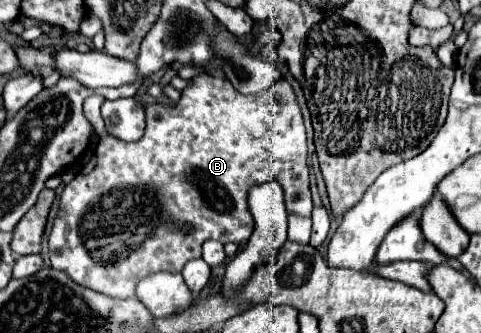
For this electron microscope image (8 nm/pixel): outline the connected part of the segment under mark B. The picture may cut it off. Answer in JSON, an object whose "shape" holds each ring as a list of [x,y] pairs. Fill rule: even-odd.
{"shape":[[[200,74],[194,78],[192,86],[182,92],[182,98],[174,108],[164,108],[160,104],[144,106],[146,132],[134,144],[124,144],[122,140],[105,136],[100,110],[104,100],[94,94],[84,101],[84,115],[101,134],[100,144],[90,162],[70,184],[66,184],[60,196],[60,212],[48,238],[52,268],[64,270],[80,286],[112,298],[130,298],[134,296],[138,280],[144,276],[160,270],[180,272],[188,260],[200,258],[200,248],[210,238],[222,244],[242,244],[250,238],[254,228],[254,220],[246,208],[248,190],[270,178],[282,182],[288,212],[310,216],[312,196],[306,162],[306,128],[292,86],[286,80],[280,80],[280,84],[264,96],[244,96],[236,92],[227,79]]]}

